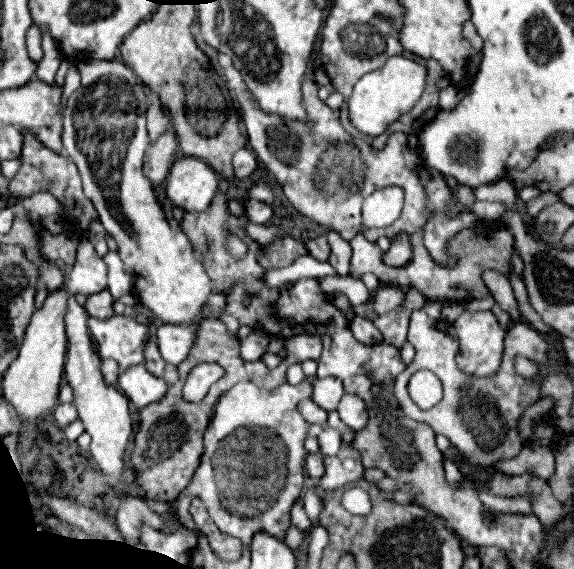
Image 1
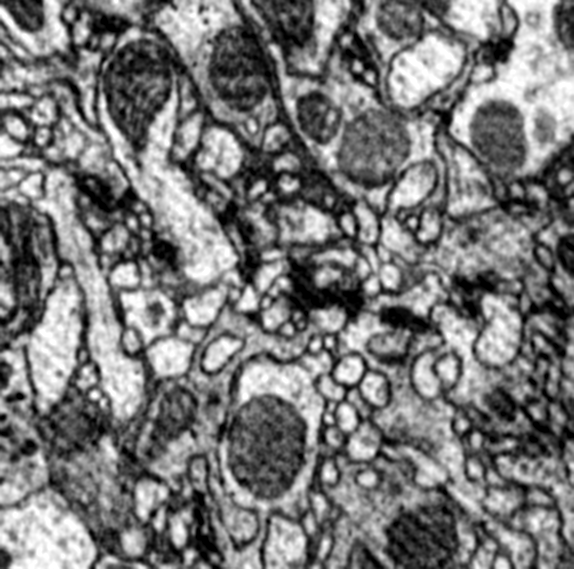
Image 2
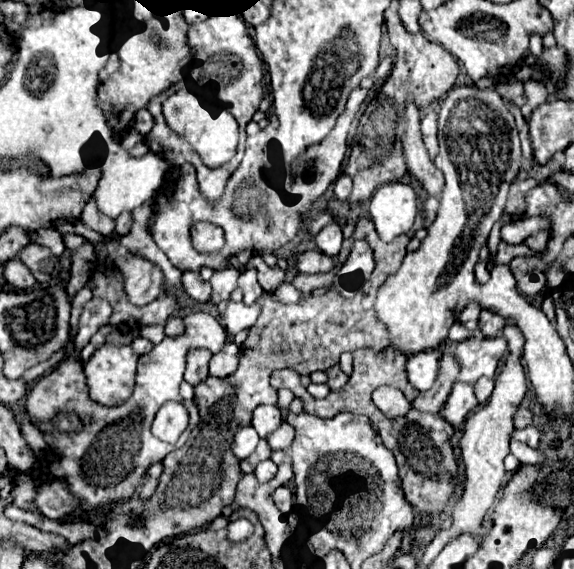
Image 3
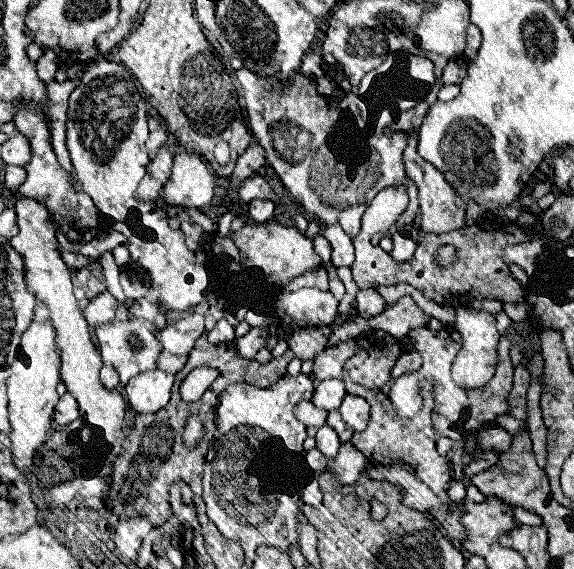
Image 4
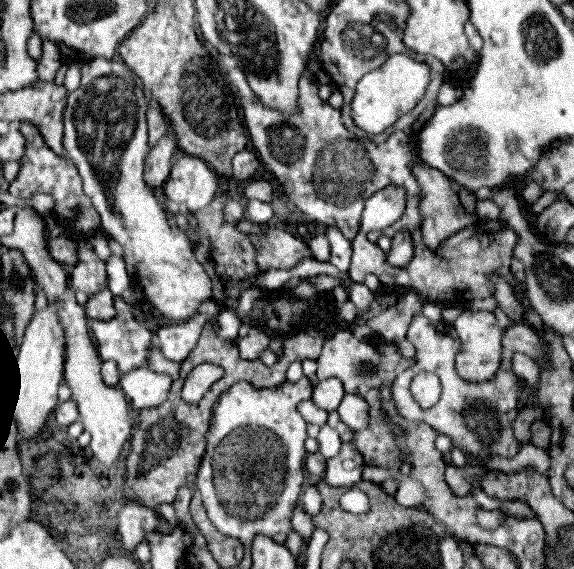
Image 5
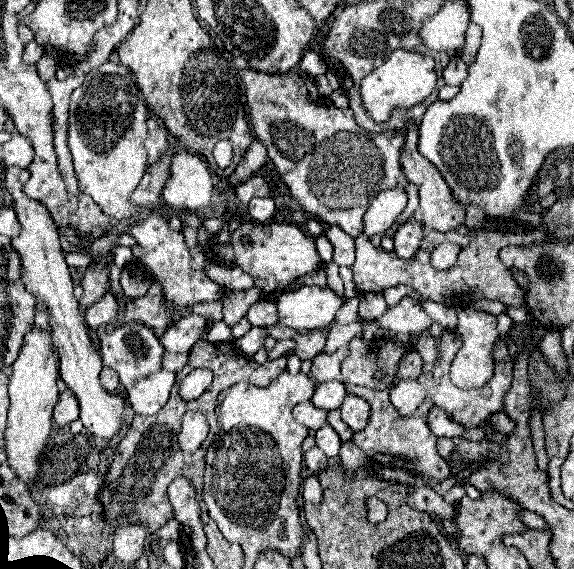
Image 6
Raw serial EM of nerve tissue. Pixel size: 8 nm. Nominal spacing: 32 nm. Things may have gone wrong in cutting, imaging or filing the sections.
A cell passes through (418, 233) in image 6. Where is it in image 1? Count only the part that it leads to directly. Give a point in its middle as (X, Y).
(401, 251)

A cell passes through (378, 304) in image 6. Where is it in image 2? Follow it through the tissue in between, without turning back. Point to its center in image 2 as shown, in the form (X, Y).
(391, 278)

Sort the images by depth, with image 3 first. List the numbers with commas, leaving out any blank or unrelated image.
3, 1, 5, 2, 4, 6

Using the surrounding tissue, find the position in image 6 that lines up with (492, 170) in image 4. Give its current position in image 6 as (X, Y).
(492, 170)

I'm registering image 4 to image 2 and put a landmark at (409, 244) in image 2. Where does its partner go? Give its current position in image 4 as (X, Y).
(383, 266)

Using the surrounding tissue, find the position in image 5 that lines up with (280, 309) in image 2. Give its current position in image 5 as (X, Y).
(257, 336)

